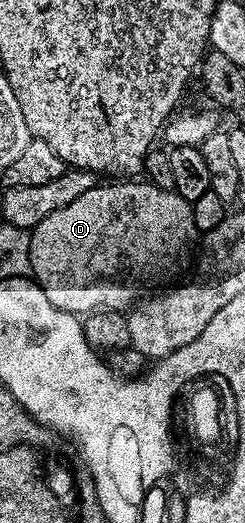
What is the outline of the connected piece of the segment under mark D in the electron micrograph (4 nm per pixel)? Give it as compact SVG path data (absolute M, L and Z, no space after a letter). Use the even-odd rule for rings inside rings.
M141 182L98 183L87 190L87 194L79 194L75 202L67 202L63 210L47 214L47 218L32 229L31 276L45 291L47 298L51 298L55 306L59 306L59 310L74 314L125 310L142 295L140 292L144 288L161 284L164 280L178 279L176 276L185 264L181 255L188 250L189 239L195 236L192 203L184 200L178 192L157 188L152 182L137 183Z

